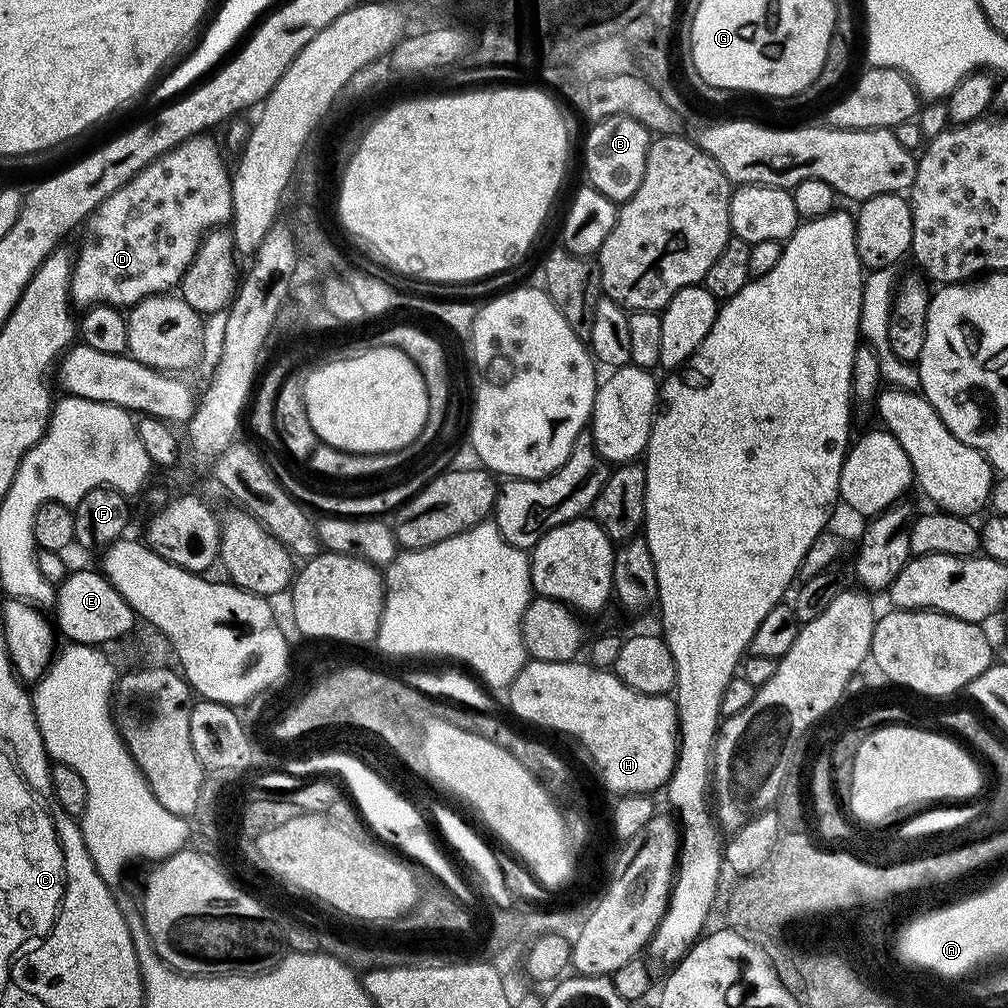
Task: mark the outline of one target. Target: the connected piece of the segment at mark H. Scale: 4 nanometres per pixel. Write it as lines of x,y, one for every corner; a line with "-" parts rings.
529,659
525,663
524,669
514,678
514,682
506,689
508,696
508,704
512,707
512,712
520,720
525,720
528,724
537,724
540,728
553,728
556,732
569,732
573,736
575,743
587,750
590,750
594,756
594,762
600,776
604,779
604,784
610,791
615,794
655,794
660,788
663,789
668,783
668,779
672,777
672,772
676,768
676,756
680,753
680,717
676,714
676,701
668,696
651,696
650,694
642,694
638,690
634,690
630,686
623,684
611,670
601,670
593,667
588,662
569,662
567,664
559,664
558,662
542,662
541,660

